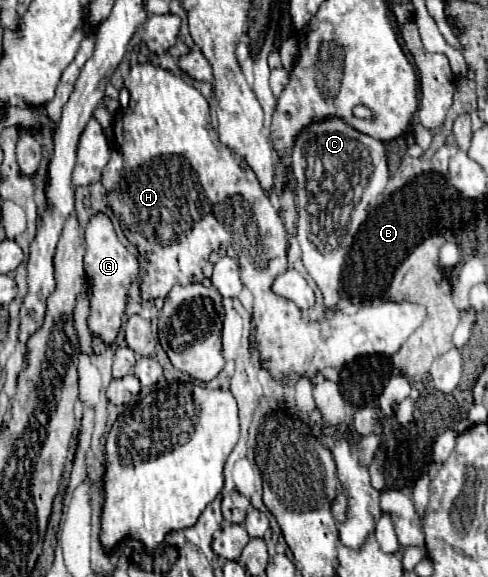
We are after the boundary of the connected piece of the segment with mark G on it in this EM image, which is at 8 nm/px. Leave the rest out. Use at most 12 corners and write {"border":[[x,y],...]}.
{"border":[[107,214],[85,226],[93,284],[89,328],[107,346],[119,334],[139,260]]}

